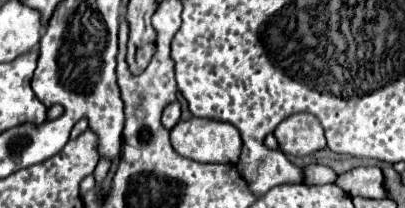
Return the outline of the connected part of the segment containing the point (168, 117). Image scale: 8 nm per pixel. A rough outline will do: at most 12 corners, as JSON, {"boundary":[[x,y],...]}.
{"boundary":[[181,104],[163,110],[163,126],[171,130],[181,120]]}

